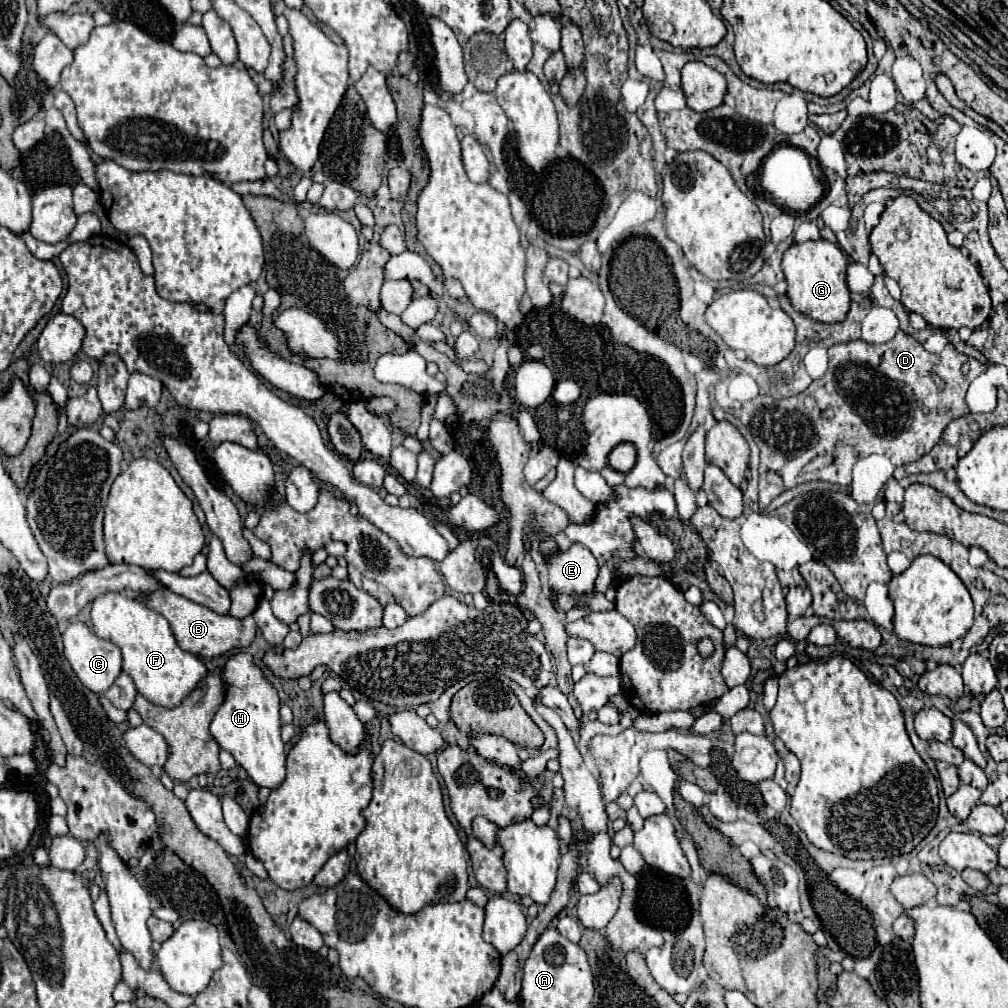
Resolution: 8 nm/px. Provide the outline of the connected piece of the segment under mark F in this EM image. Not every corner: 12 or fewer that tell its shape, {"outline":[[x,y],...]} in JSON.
{"outline":[[121,592],[91,602],[139,694],[173,708],[207,674],[161,614]]}

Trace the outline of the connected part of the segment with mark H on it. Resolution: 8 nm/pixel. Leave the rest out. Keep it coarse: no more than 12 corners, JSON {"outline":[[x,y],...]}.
{"outline":[[249,654],[223,668],[219,746],[259,788],[285,780],[279,696]]}

